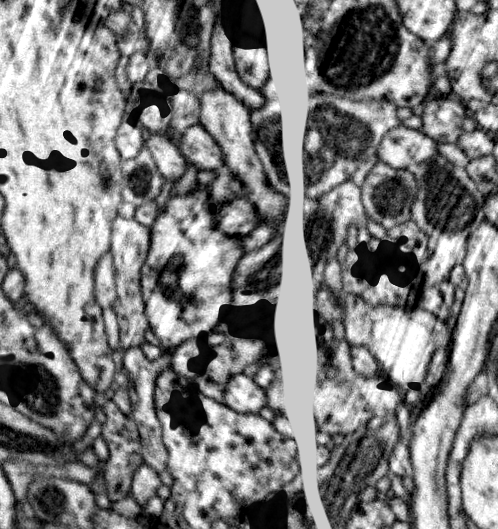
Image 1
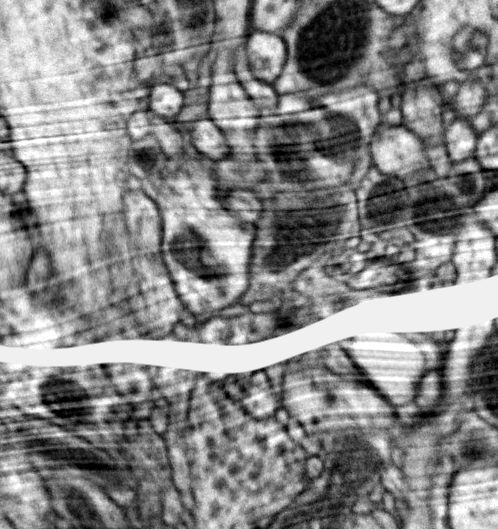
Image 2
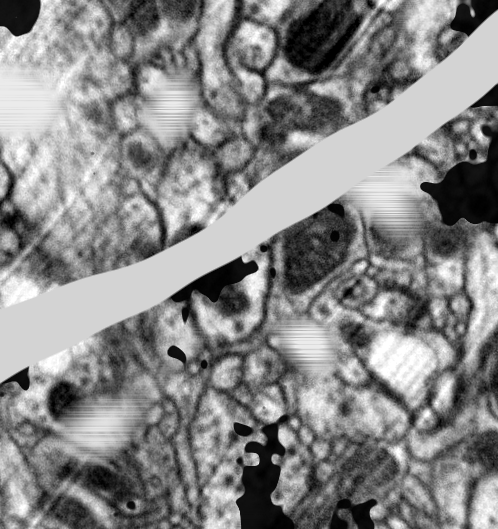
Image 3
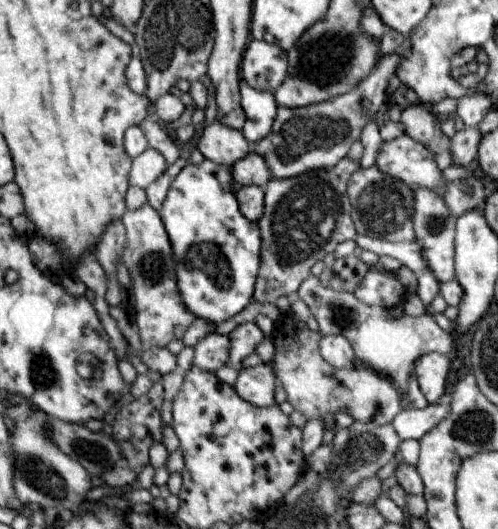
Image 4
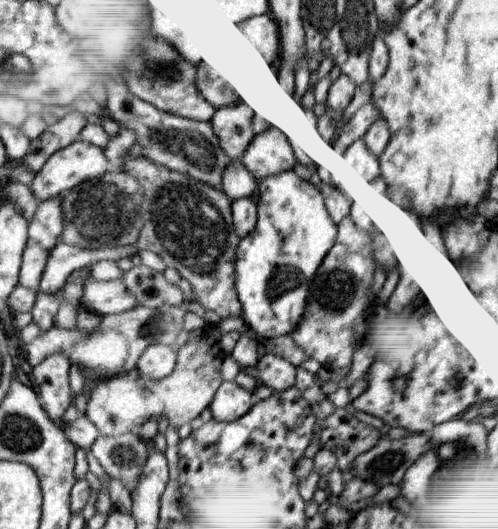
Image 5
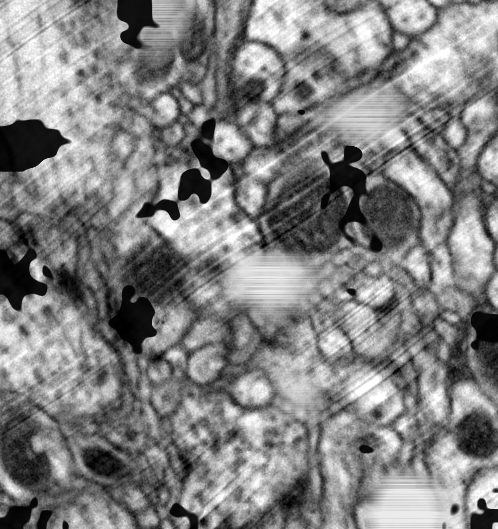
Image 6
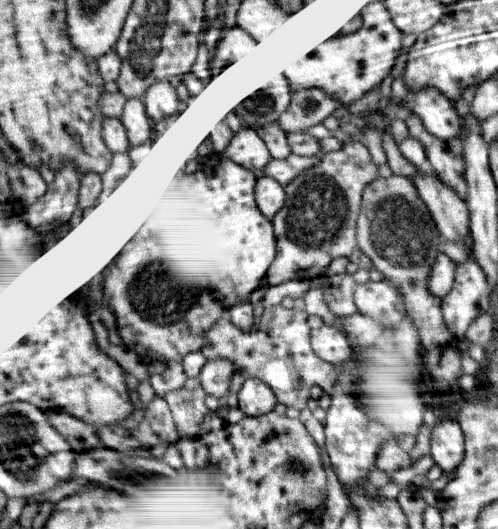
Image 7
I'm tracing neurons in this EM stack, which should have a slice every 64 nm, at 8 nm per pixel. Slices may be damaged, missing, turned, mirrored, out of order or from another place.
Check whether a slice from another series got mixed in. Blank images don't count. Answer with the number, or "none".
none

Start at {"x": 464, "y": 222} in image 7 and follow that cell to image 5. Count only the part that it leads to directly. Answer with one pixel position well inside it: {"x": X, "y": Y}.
{"x": 81, "y": 160}

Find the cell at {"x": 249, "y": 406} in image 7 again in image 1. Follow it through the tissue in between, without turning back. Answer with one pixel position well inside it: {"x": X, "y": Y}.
{"x": 243, "y": 397}

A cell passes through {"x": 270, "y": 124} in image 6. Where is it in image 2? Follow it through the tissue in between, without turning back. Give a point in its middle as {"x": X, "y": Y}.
{"x": 264, "y": 98}

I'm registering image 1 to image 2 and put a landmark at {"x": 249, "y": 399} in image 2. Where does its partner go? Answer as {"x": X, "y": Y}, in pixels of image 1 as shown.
{"x": 226, "y": 395}

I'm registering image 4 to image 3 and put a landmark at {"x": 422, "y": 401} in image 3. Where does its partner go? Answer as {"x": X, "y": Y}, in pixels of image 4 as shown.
{"x": 411, "y": 383}

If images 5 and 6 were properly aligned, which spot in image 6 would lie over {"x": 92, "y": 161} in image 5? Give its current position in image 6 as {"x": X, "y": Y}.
{"x": 394, "y": 166}

